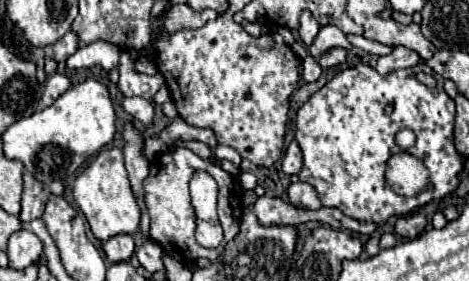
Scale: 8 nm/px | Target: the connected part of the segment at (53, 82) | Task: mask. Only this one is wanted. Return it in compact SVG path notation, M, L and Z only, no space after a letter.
M51 74L45 82L45 92L43 92L43 102L45 106L51 106L65 90L71 88L71 80L63 74Z

